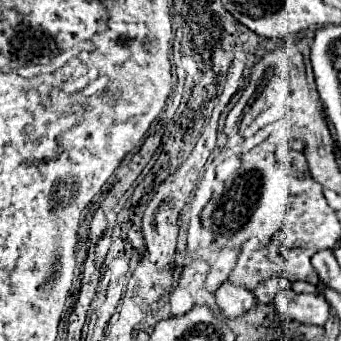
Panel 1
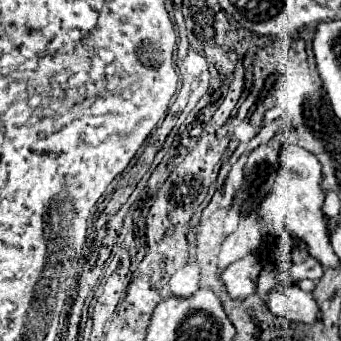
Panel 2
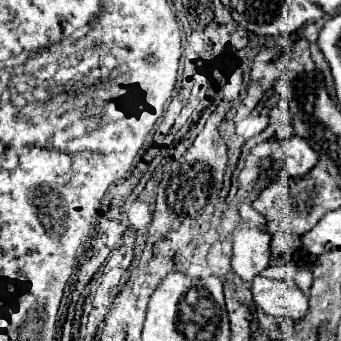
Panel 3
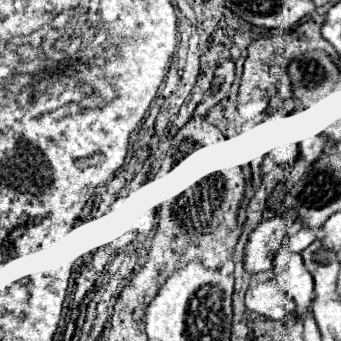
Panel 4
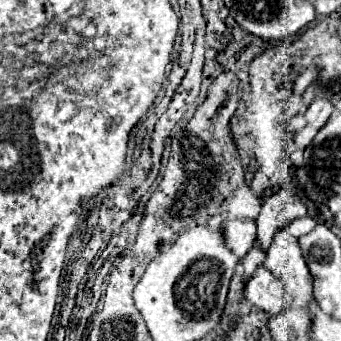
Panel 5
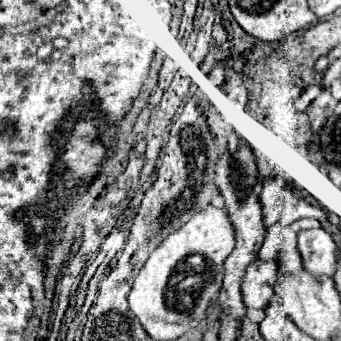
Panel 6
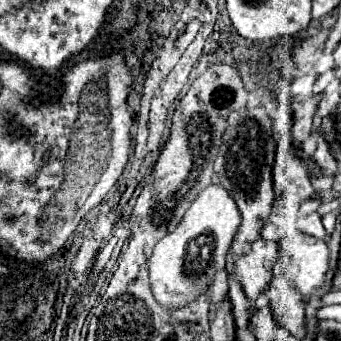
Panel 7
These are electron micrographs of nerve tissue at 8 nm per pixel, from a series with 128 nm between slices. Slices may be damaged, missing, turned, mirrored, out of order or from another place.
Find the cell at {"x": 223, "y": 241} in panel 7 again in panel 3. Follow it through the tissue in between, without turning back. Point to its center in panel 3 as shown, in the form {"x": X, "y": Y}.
{"x": 187, "y": 321}

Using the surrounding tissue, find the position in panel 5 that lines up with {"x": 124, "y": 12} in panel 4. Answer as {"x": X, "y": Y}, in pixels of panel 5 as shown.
{"x": 131, "y": 26}

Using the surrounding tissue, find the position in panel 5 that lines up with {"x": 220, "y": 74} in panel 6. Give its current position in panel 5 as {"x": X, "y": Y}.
{"x": 217, "y": 77}

